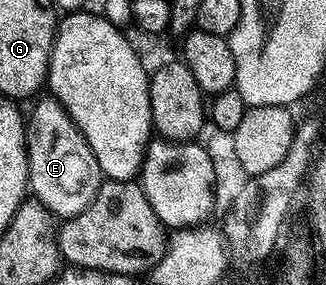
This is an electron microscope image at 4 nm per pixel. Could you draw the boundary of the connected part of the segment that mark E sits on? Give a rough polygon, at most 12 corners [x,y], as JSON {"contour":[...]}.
{"contour":[[52,98],[27,112],[28,191],[83,214],[103,183],[87,138]]}

